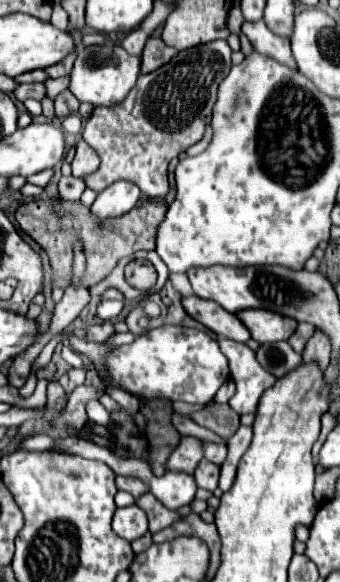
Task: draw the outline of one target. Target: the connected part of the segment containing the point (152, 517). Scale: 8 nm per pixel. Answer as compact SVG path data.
M149 492L143 494L143 496L137 500L137 506L141 506L141 508L145 510L145 514L147 514L147 518L149 518L149 532L151 532L151 534L155 534L155 532L159 532L159 530L175 524L175 522L181 518L179 512L165 508L165 506L163 506L159 500L155 500L155 496L151 496Z

